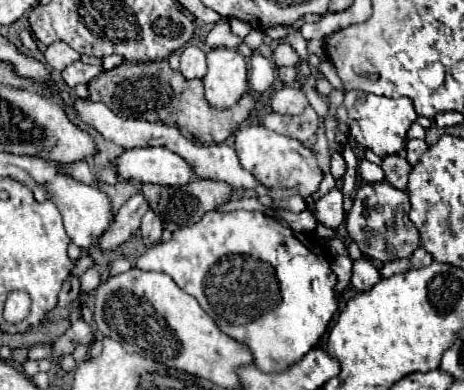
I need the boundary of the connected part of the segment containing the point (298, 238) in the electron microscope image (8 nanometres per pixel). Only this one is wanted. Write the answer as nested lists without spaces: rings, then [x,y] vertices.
[[[207,212],[197,224],[175,230],[169,242],[151,246],[137,258],[135,266],[171,276],[183,292],[197,298],[201,308],[215,320],[223,334],[251,350],[253,364],[261,372],[283,372],[301,360],[301,356],[305,356],[305,352],[309,352],[325,334],[339,308],[335,276],[325,246],[321,246],[317,238],[293,232],[277,218],[263,212]]]

